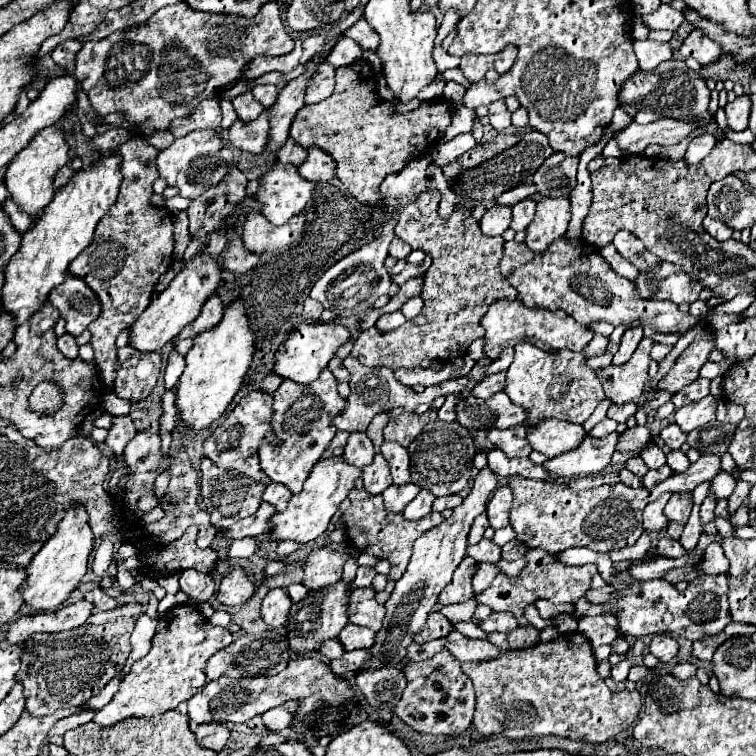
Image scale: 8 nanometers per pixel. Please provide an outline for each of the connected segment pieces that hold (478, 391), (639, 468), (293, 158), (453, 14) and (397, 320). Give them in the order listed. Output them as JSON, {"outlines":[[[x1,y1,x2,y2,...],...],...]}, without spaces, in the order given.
{"outlines":[[[498,372,498,374,490,374,486,376,476,388,474,388,474,396,476,398,490,398,494,396,496,392,500,392,504,388,504,382,506,382,506,372]],[[640,456,629,459,625,463,625,468,640,477,644,476,649,470,648,466]],[[286,140,286,144,278,150,278,162,282,162,282,164,294,164,294,166,300,166,304,160,306,160,306,150,300,146,300,144,296,144,294,140]],[[454,8,446,10,443,21,437,30,437,36,434,41,435,46,441,45,446,36,457,28,457,25,460,21,459,16,460,12,458,12,458,10,454,10]],[[398,310,398,312,392,312,392,314,382,314,382,316,378,318,378,322,376,322,376,328,378,328,380,332,390,332,390,330,400,328,404,322,406,322,406,318,404,318,404,314]]]}

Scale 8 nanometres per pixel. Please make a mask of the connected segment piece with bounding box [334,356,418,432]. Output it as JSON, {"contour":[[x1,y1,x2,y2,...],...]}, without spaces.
{"contour":[[348,356,344,360,344,366,348,368,350,372,350,388,352,388,352,394,348,398,348,406,346,410,334,418,334,426,338,430,344,430,344,432,366,432,368,424,372,422,372,418,380,412,386,412,386,410,392,410,392,408,398,408,402,406,404,410,414,410,418,404,414,402,414,396,416,392,404,384,400,384,394,376,392,376,392,370,388,368,370,368,370,366,362,366,358,360,354,360,352,356]]}

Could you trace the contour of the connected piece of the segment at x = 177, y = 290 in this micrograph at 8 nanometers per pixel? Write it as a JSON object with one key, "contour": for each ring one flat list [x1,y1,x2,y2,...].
{"contour":[[214,232,210,236,208,248,204,248,194,260,186,262,184,270,170,282,170,286,150,302,150,306,146,308,146,312,142,312,142,316,138,316,138,320,134,320,134,324,130,326,130,342,128,342,132,348,140,352,158,352,166,342,176,338,186,324,198,318,204,302,218,286,222,274,218,256,222,256,224,250,226,250,226,234]]}

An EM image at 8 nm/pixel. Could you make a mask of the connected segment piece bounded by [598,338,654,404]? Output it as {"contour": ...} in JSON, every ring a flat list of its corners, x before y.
{"contour":[[644,338,628,362,620,366,610,364,598,370,598,378,610,402,614,404,640,402,644,384,648,382,648,364,650,364,652,346,654,346,654,340]]}

